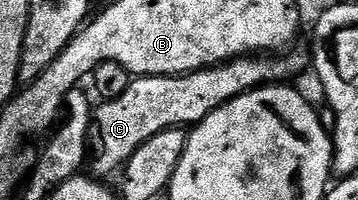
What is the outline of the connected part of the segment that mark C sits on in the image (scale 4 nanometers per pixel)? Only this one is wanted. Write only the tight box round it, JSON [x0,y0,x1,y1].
[89,52,309,178]

